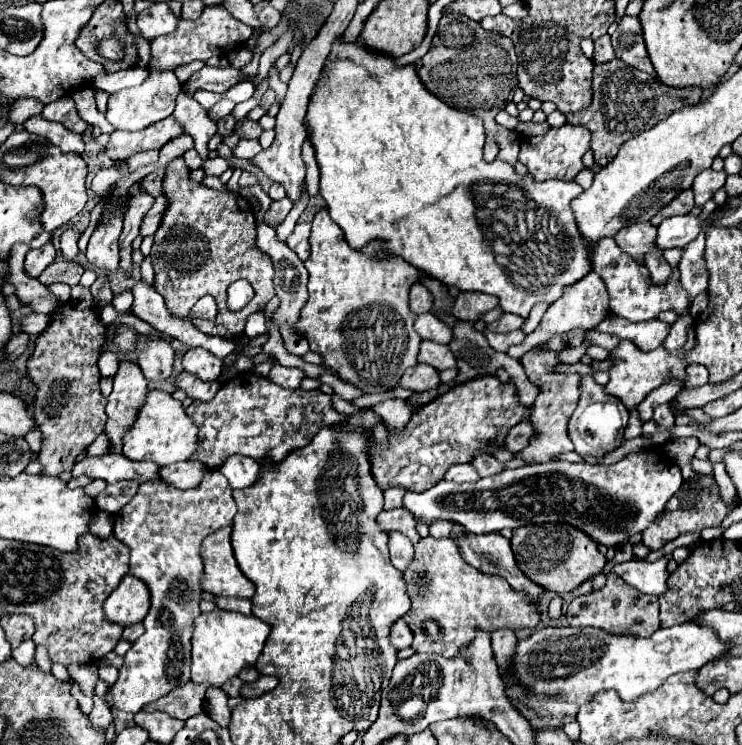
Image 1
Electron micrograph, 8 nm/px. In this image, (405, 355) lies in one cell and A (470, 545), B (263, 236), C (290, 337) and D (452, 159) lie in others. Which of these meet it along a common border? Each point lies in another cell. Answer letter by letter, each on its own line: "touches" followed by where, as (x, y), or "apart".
A: apart
B: touches (307, 295)
C: touches (305, 338)
D: touches (344, 235)

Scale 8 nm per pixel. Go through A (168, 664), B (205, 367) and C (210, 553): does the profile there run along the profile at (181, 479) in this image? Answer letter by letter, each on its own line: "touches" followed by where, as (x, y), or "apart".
A: touches (183, 489)
B: apart
C: apart

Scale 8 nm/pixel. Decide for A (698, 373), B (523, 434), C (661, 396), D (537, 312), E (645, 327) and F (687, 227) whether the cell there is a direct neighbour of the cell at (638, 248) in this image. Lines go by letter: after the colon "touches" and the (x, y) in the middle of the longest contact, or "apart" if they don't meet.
A: apart
B: apart
C: apart
D: apart
E: apart
F: touches (655, 239)

